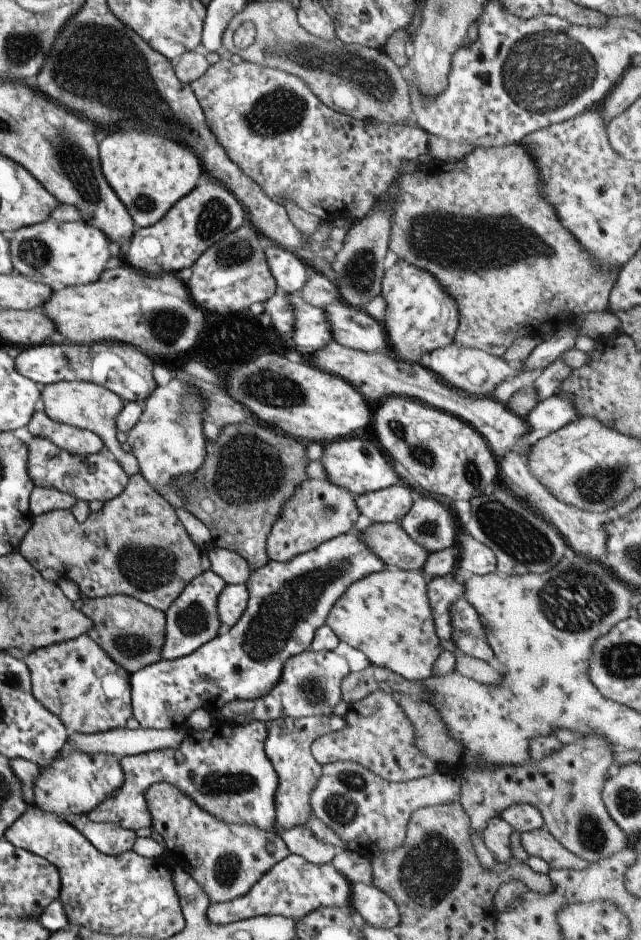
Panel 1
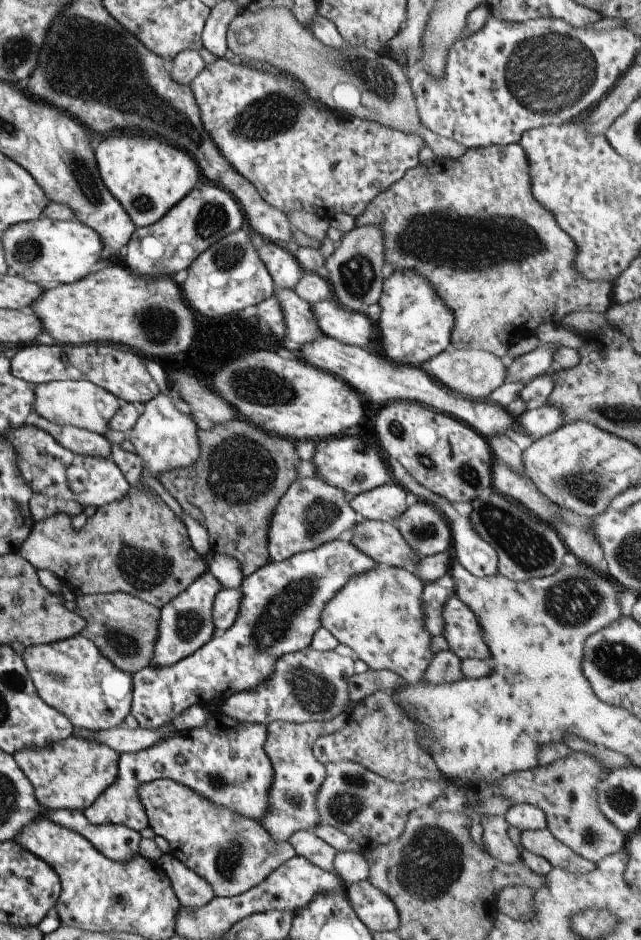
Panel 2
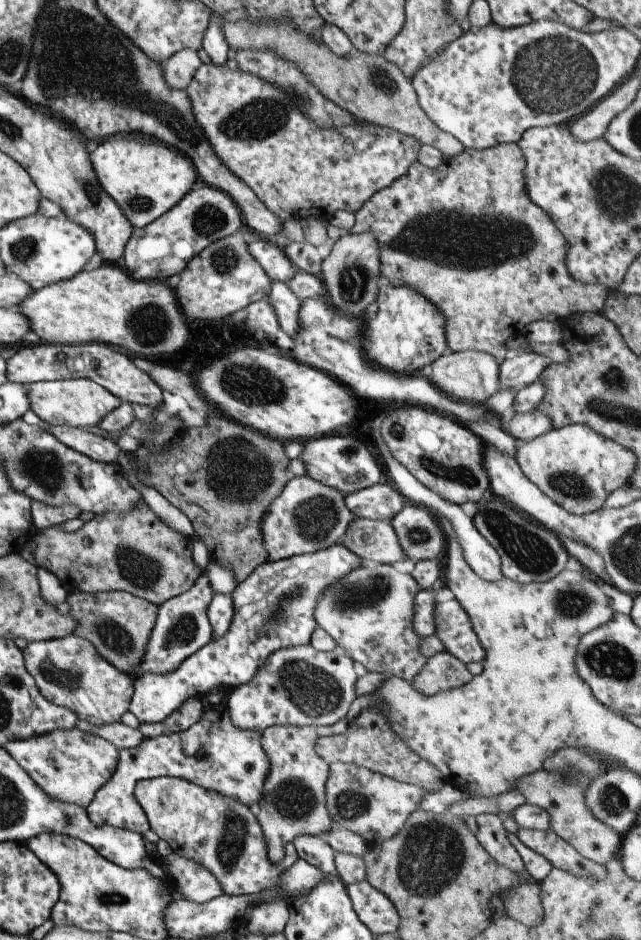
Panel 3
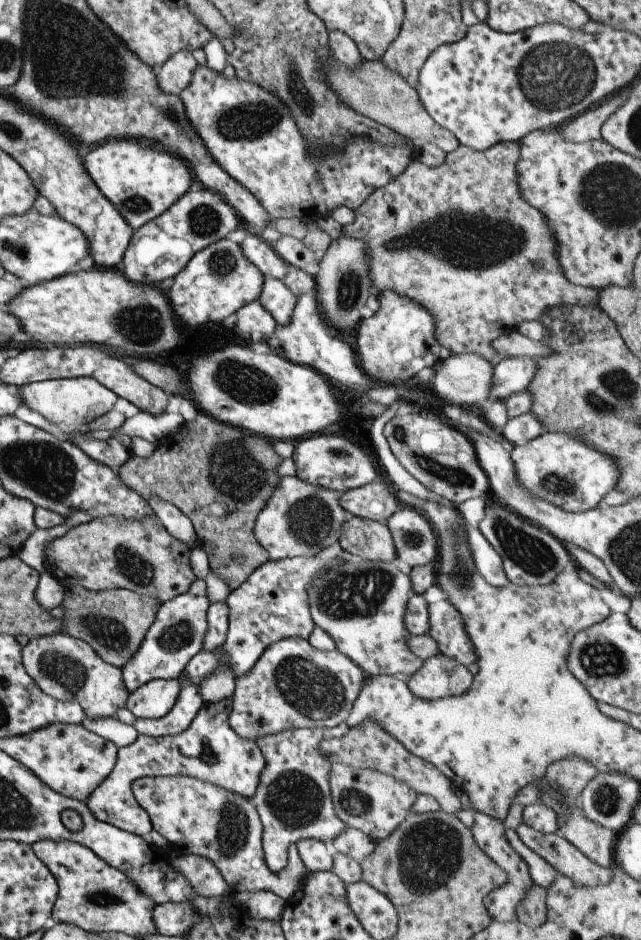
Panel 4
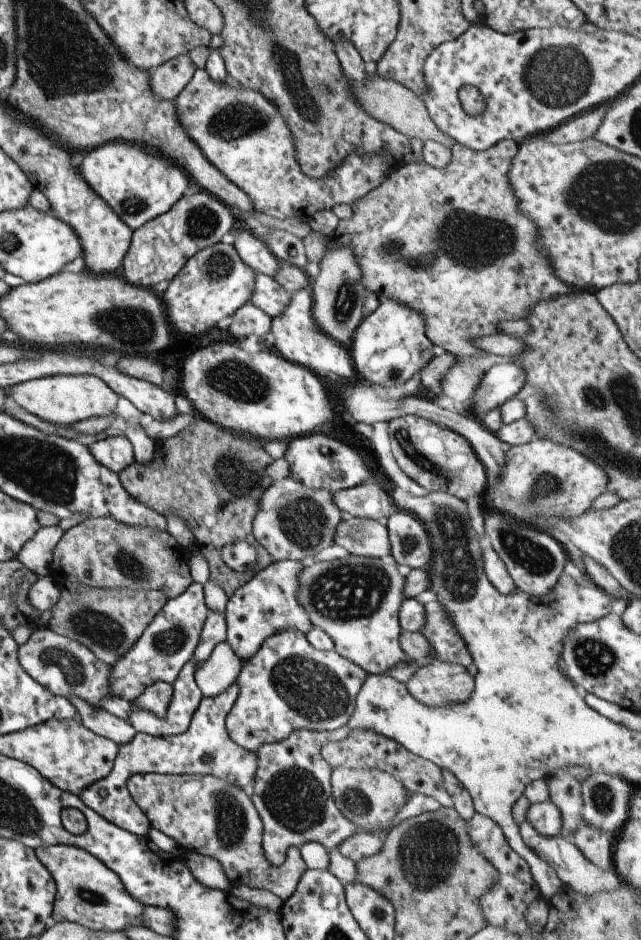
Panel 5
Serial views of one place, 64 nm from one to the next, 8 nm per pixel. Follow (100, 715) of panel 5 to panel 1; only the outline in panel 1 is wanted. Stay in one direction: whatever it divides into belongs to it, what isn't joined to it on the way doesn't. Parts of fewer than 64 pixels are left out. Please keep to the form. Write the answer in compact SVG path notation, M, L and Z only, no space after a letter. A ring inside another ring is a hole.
M117 728L105 732L85 734L73 732L66 739L67 744L79 752L87 754L111 754L117 759L161 750L161 748L177 748L183 740L185 729L128 729Z

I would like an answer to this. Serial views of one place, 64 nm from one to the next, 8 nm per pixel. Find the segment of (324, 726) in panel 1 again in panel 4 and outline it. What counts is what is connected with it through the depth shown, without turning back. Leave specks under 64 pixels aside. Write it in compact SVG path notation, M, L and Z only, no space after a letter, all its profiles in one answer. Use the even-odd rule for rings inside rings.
M341 722L330 729L281 730L256 740L265 766L259 774L260 789L250 800L262 827L262 851L269 870L277 872L284 867L289 845L305 839L319 840L329 845L335 836L347 830L347 826L333 814L328 782L331 764L319 754L321 739L340 737L347 731L347 723Z

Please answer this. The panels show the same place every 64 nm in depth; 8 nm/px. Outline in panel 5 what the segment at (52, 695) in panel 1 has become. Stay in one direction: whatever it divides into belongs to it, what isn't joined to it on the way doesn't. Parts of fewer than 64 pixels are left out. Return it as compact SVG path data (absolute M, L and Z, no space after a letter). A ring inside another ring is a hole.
M35 628L30 631L25 644L19 645L16 651L21 668L35 681L47 688L53 696L69 696L81 698L91 708L101 708L105 696L111 695L109 690L109 665L99 662L83 644L59 636L47 629Z

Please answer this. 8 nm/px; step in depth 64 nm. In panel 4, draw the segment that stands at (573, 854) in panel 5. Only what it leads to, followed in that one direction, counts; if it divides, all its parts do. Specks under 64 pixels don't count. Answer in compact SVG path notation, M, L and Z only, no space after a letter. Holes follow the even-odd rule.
M523 823L516 832L523 844L543 858L556 874L567 876L579 888L603 886L611 880L610 868L597 866L559 834L541 834Z

